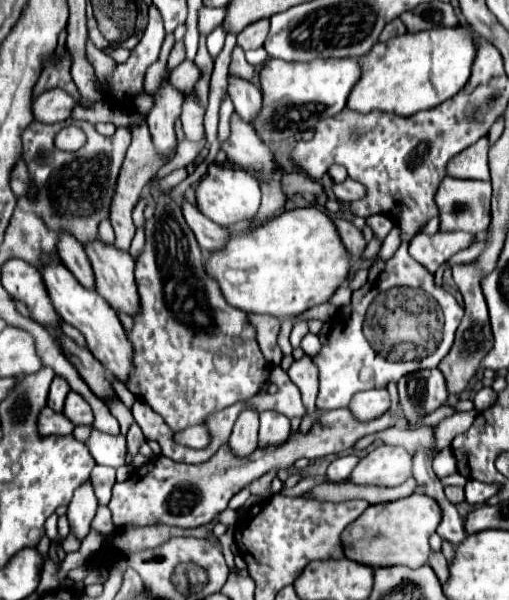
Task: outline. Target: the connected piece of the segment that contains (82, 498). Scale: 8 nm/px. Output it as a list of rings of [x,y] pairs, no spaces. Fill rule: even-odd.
[[[85,483],[85,487],[79,487],[75,491],[67,509],[71,533],[79,541],[83,541],[89,535],[89,529],[91,529],[89,525],[91,525],[91,519],[95,517],[95,511],[97,511],[97,497],[93,493],[91,483]]]

